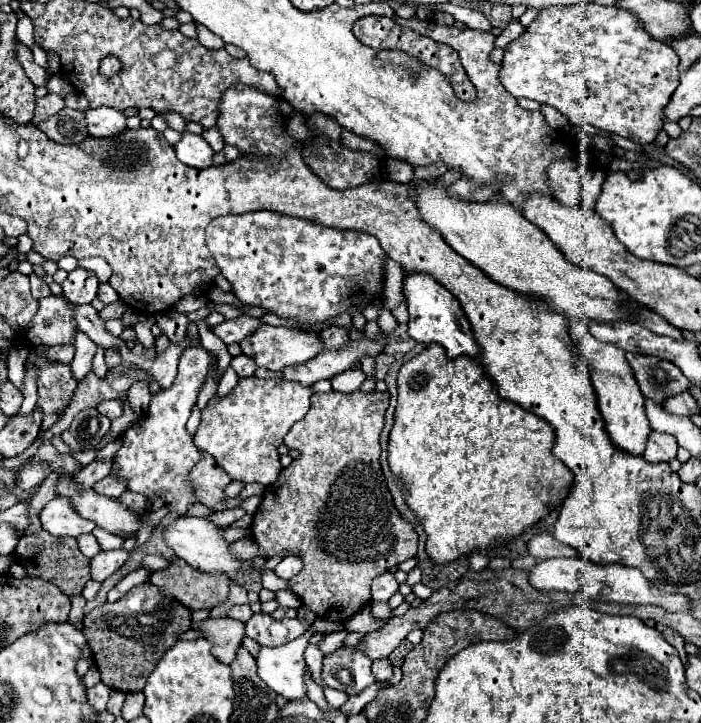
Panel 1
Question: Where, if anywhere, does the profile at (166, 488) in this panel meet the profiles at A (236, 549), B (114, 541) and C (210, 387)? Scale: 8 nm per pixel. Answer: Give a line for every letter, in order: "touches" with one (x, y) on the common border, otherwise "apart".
A: apart
B: apart
C: touches (204, 383)

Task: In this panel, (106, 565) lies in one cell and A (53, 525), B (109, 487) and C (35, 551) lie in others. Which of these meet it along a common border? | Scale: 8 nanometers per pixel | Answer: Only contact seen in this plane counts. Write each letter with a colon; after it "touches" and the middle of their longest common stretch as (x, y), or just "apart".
A: apart
B: apart
C: touches (89, 569)

